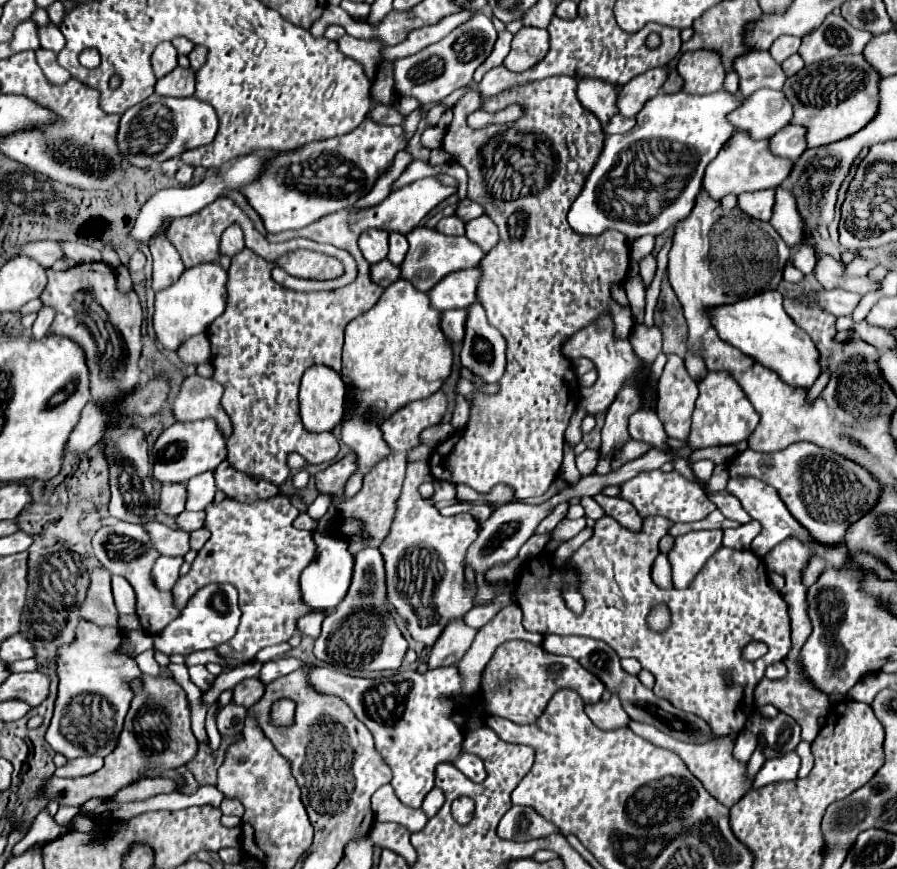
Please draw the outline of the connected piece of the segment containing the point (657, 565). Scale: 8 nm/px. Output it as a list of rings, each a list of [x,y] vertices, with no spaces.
[[[659,553],[657,559],[653,561],[653,567],[651,567],[651,579],[653,583],[659,587],[659,589],[671,589],[671,565],[667,561],[667,555]]]

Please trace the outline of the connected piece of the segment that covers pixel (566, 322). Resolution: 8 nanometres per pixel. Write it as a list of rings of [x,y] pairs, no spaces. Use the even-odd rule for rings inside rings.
[[[549,77],[531,85],[521,85],[519,89],[511,89],[511,93],[503,93],[503,97],[491,97],[491,101],[483,101],[479,91],[473,89],[455,105],[453,115],[455,117],[443,139],[443,149],[451,151],[455,159],[467,169],[467,197],[485,207],[501,235],[499,245],[491,249],[479,265],[483,277],[477,297],[487,311],[489,323],[497,327],[507,341],[507,369],[499,381],[501,391],[497,395],[475,393],[467,397],[471,403],[471,421],[463,431],[453,433],[451,439],[445,441],[431,457],[433,477],[453,485],[465,483],[481,495],[503,483],[513,489],[517,499],[541,497],[559,475],[563,461],[563,435],[579,401],[577,377],[571,363],[561,353],[563,341],[567,341],[567,337],[571,337],[571,333],[579,331],[583,325],[595,321],[603,309],[611,309],[617,337],[629,337],[633,327],[631,311],[617,305],[609,291],[611,285],[621,283],[629,271],[629,247],[625,235],[611,229],[599,237],[583,237],[567,223],[567,211],[595,167],[597,157],[603,151],[605,137],[599,121],[595,121],[595,117],[579,105],[579,99],[575,97],[575,79],[571,77]],[[507,103],[521,103],[525,115],[515,123],[491,125],[485,129],[467,127],[469,111],[485,107],[489,113],[497,113],[505,109]],[[569,149],[577,149],[575,157],[569,153]],[[571,159],[577,159],[575,173],[569,169]]]

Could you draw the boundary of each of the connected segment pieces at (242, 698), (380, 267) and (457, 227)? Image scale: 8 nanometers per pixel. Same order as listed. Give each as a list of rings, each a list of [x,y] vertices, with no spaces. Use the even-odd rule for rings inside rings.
[[[251,677],[251,679],[243,679],[239,685],[235,685],[233,689],[233,701],[243,705],[243,707],[253,707],[265,693],[265,685],[257,679],[257,677]]]
[[[383,259],[383,261],[375,263],[375,265],[371,265],[371,277],[373,277],[373,281],[377,285],[389,287],[391,283],[395,283],[401,277],[401,267],[397,267],[391,261]]]
[[[457,215],[443,217],[443,219],[437,223],[437,229],[439,229],[441,233],[447,233],[447,235],[465,235],[465,221],[459,219]]]

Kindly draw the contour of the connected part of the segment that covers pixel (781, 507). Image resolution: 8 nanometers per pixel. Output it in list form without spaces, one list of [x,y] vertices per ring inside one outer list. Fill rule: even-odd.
[[[731,477],[729,483],[727,483],[727,491],[733,493],[733,495],[741,501],[743,509],[745,509],[755,521],[759,521],[759,523],[763,525],[761,535],[757,535],[757,537],[753,539],[753,543],[751,543],[751,551],[753,551],[757,557],[765,557],[779,541],[791,537],[791,535],[803,537],[803,541],[811,543],[811,539],[807,537],[807,531],[791,517],[791,513],[787,511],[785,503],[781,501],[781,497],[779,497],[779,493],[777,493],[775,487],[763,483],[763,481],[755,479],[755,477]]]

